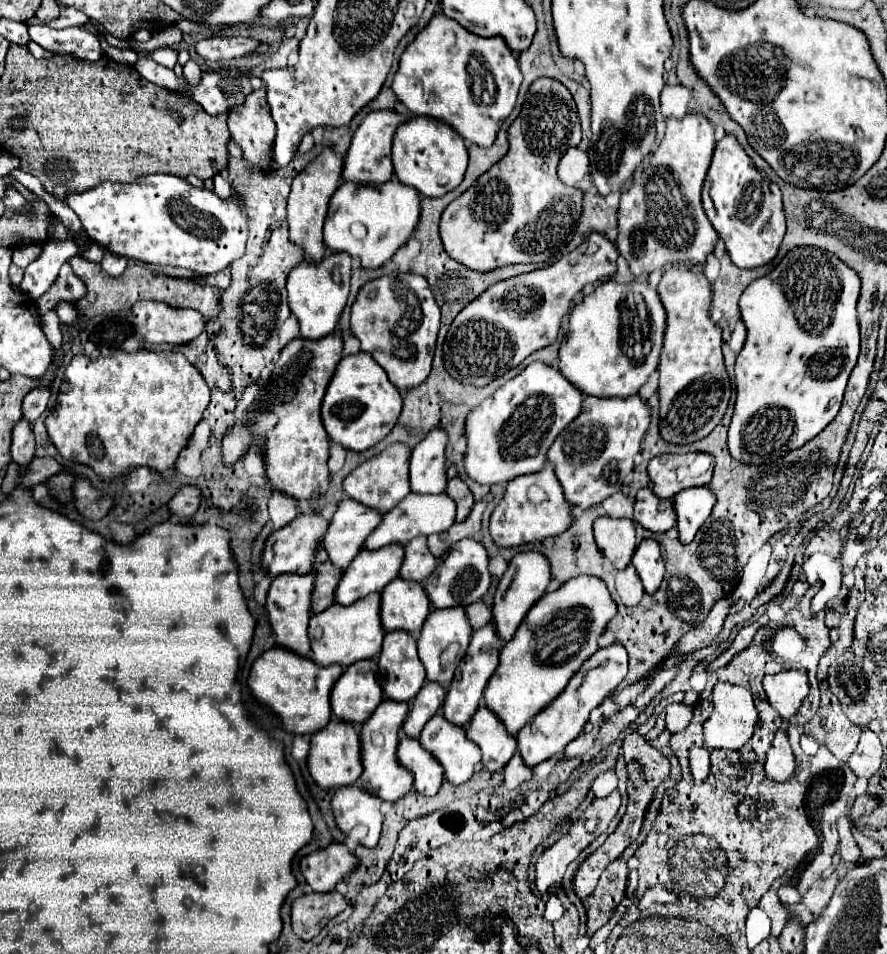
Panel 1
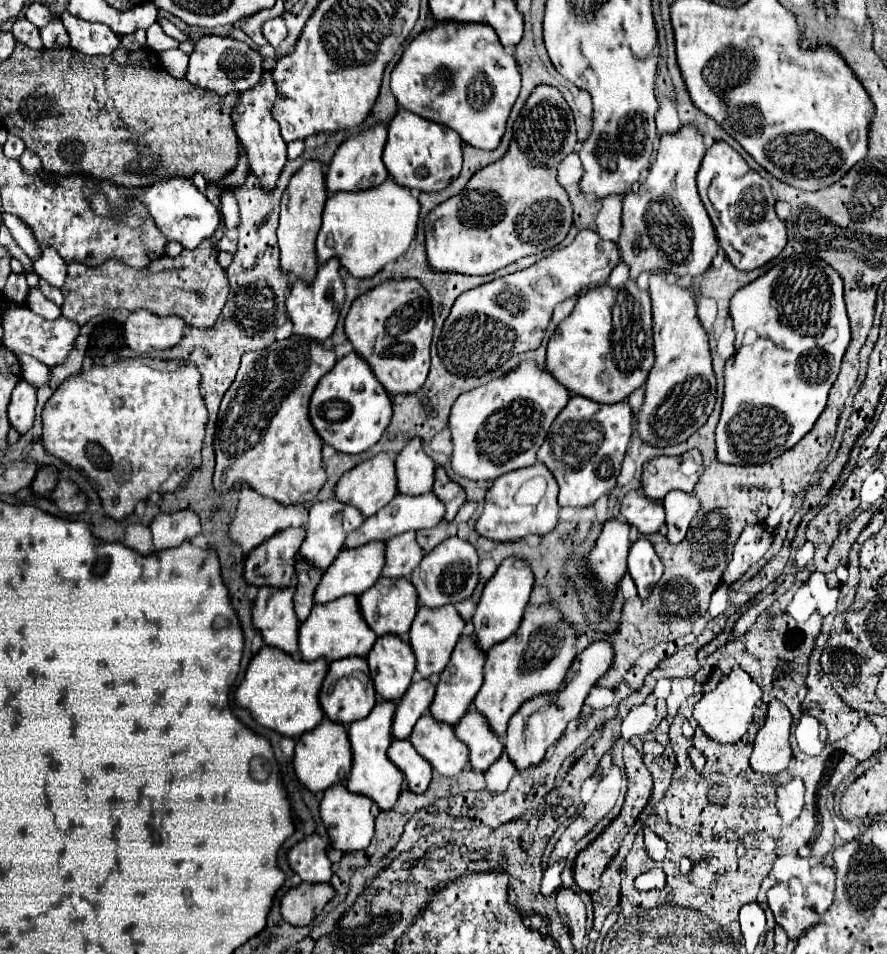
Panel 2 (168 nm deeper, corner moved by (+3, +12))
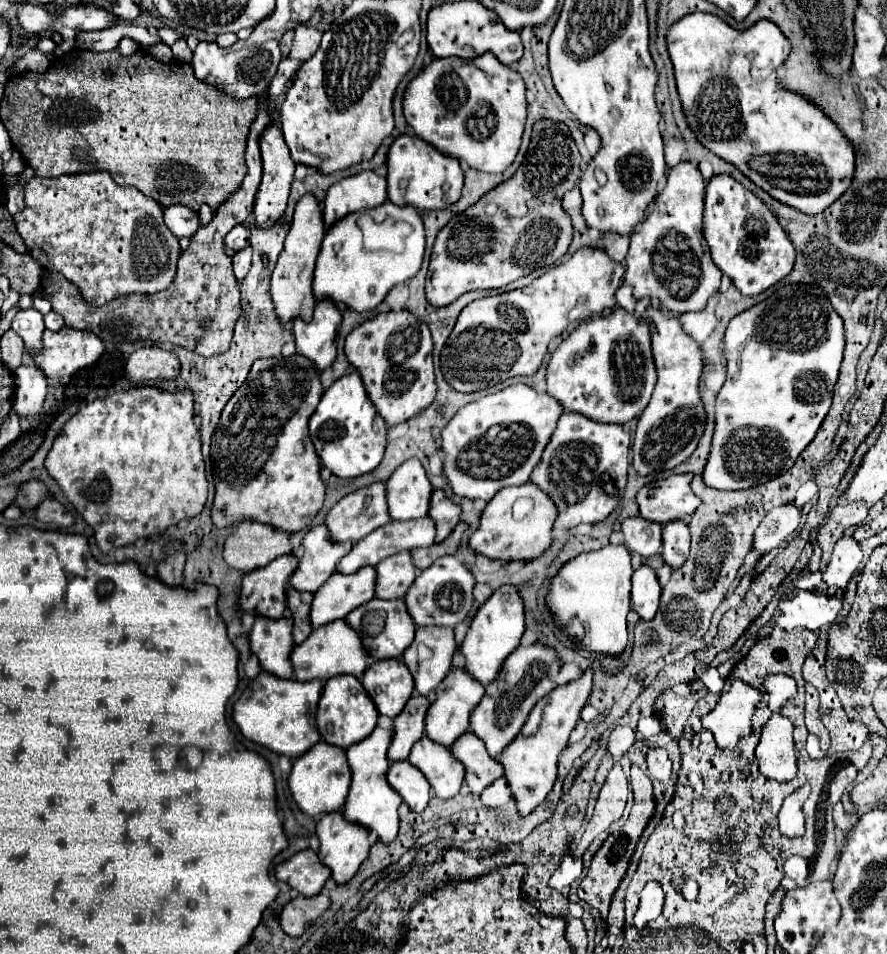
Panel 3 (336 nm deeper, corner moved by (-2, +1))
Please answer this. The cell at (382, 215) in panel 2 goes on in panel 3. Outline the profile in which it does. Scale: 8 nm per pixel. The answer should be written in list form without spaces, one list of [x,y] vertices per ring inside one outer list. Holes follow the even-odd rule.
[[[382,203],[376,209],[370,209],[368,215],[378,221],[378,219],[394,219],[394,221],[406,221],[412,227],[412,233],[404,239],[403,247],[399,252],[386,251],[364,251],[362,247],[362,231],[358,227],[358,219],[364,215],[364,211],[356,211],[356,215],[348,215],[348,219],[340,219],[340,223],[334,223],[322,241],[322,249],[318,253],[316,269],[314,269],[314,295],[318,299],[332,299],[334,303],[344,303],[354,311],[368,311],[374,309],[386,293],[398,285],[408,281],[410,277],[416,275],[416,271],[422,265],[424,257],[424,225],[422,217],[414,207],[396,207],[396,203]]]

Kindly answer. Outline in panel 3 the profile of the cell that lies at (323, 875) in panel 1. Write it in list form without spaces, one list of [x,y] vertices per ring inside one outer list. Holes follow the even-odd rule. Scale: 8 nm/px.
[[[304,849],[292,855],[288,861],[280,863],[276,867],[276,877],[286,881],[300,895],[312,897],[324,889],[326,881],[330,879],[330,871],[320,863],[316,851]]]

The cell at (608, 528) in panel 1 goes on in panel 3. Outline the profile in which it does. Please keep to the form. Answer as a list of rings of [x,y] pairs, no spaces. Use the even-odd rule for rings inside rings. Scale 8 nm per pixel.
[[[606,545],[598,551],[580,553],[576,559],[568,561],[560,573],[552,579],[552,587],[548,593],[548,605],[552,609],[552,615],[556,617],[556,625],[562,627],[568,635],[578,639],[580,649],[588,649],[594,653],[608,653],[608,655],[620,655],[626,647],[628,633],[626,633],[626,615],[630,611],[630,577],[632,577],[632,565],[630,565],[630,551],[624,545]]]

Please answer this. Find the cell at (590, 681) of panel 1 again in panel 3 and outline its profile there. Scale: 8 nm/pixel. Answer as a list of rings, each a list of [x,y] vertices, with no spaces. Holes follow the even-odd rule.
[[[588,667],[580,679],[560,685],[544,699],[540,699],[530,711],[530,717],[524,723],[520,735],[498,757],[500,763],[504,765],[504,777],[512,789],[512,797],[518,803],[520,815],[528,815],[530,811],[534,811],[534,807],[540,805],[550,793],[556,781],[558,755],[566,747],[568,737],[580,719],[580,711],[584,709],[588,695],[592,693],[592,677],[594,669]]]

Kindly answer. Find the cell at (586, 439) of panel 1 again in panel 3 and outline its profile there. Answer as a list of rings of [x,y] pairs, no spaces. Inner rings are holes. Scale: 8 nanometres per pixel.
[[[562,413],[558,427],[544,449],[544,455],[530,481],[546,491],[556,507],[558,519],[556,529],[572,529],[580,523],[598,523],[606,519],[620,503],[626,487],[626,469],[630,455],[630,433],[622,425],[614,423],[592,423],[584,415]]]

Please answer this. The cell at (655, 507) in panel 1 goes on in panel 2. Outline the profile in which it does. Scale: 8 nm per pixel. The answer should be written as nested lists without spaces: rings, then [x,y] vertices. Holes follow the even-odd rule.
[[[639,490],[629,492],[621,500],[621,516],[627,524],[637,526],[641,534],[653,534],[661,528],[665,522],[665,512],[661,504],[651,504],[647,496],[643,496]]]

